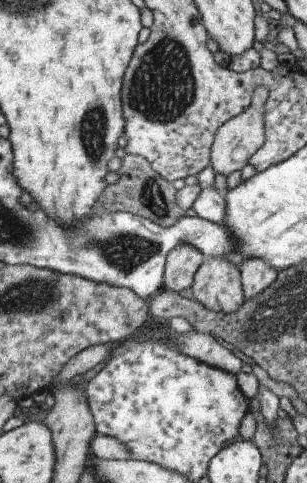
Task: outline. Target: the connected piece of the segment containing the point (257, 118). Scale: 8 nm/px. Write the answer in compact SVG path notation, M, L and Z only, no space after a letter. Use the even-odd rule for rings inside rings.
M257 89L251 96L248 108L233 118L226 120L221 128L218 128L216 134L212 137L213 142L209 148L208 155L204 164L212 166L214 175L227 177L235 170L241 170L245 164L248 164L248 158L264 144L264 102L268 94L263 89Z

